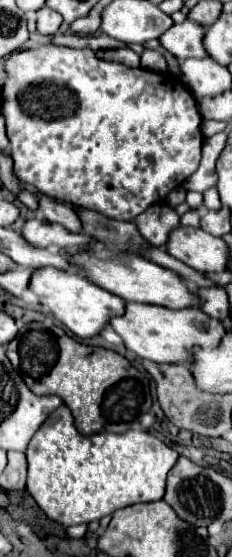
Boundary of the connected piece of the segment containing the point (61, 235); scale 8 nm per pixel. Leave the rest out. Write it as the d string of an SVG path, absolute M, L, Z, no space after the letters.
M37 218L25 222L21 236L37 248L67 248L67 250L71 250L77 244L95 242L95 238L91 238L87 234L71 234L59 224L49 224L49 222L43 222Z

